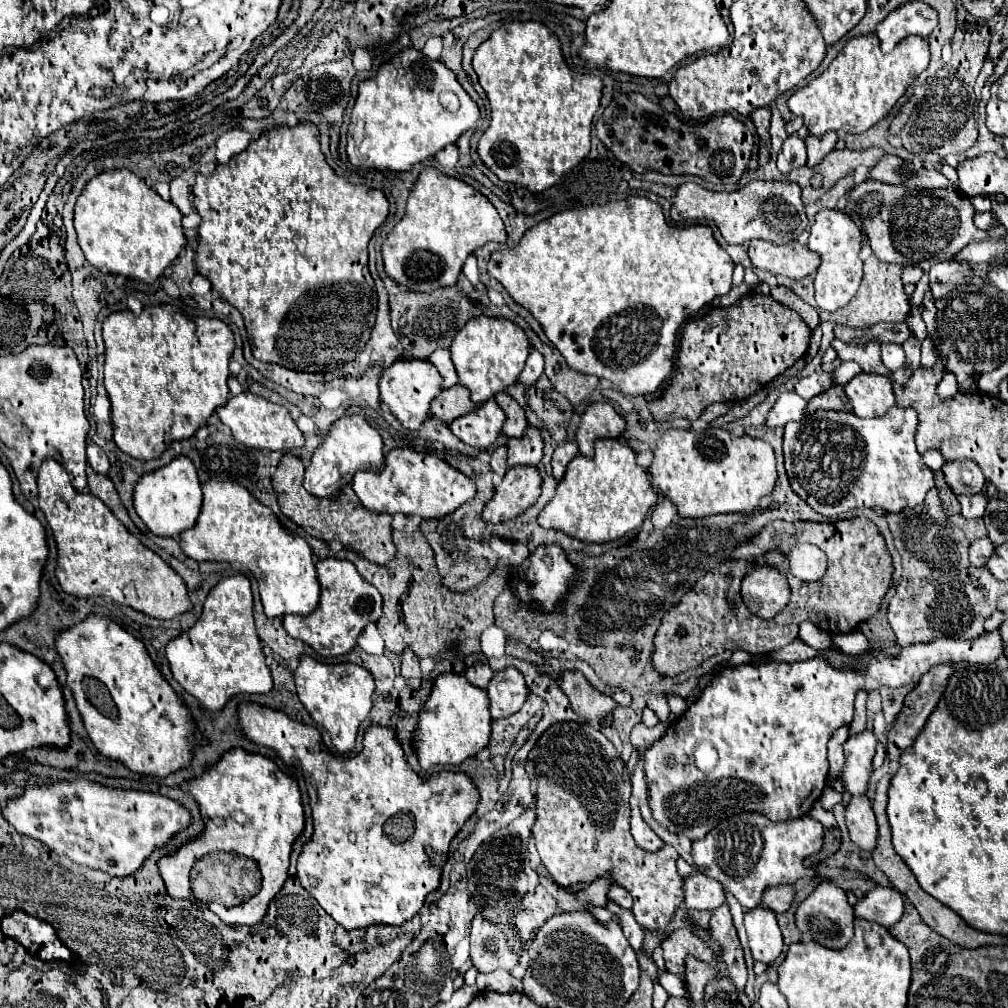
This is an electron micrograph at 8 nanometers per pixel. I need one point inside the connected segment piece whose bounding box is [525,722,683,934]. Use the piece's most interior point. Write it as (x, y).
(579, 839)

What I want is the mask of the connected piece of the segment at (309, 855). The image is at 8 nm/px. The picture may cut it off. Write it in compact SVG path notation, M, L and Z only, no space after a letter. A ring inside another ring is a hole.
M241 702L237 708L237 726L243 736L259 746L271 748L281 760L297 760L313 810L313 836L303 846L297 862L301 886L321 904L321 908L345 930L371 924L401 926L423 906L425 896L439 886L443 864L447 860L451 838L475 812L479 794L471 778L463 772L439 772L429 782L417 778L407 766L395 732L383 726L371 726L363 738L363 750L353 758L335 758L321 742L315 726L301 724L273 708L261 708L257 702Z

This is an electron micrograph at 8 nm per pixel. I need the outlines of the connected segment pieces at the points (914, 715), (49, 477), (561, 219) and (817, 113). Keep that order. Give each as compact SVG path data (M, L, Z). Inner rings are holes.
M953 664L933 666L919 680L919 684L905 696L901 712L897 714L895 722L885 732L885 748L887 748L889 760L895 760L901 756L899 742L913 744L913 740L917 738L917 734L925 726L929 714L937 706L939 696L943 694L953 670L955 670Z
M53 458L45 460L45 464L41 466L39 476L37 476L37 486L39 486L39 506L45 512L45 518L51 526L51 532L53 532L53 538L57 542L55 576L67 594L73 594L73 596L111 596L115 602L131 606L131 608L135 608L147 616L153 616L153 618L175 618L175 616L193 608L183 578L169 564L165 564L153 550L145 548L115 518L115 514L105 506L103 500L99 500L93 494L77 492L69 480L69 474L65 472L65 468L59 462L55 462Z
M629 196L605 206L565 210L539 222L525 232L515 248L495 250L487 270L517 304L541 322L547 338L565 356L569 368L609 380L625 396L645 396L653 394L671 376L675 340L685 320L731 290L733 268L733 260L713 238L709 226L671 226L659 202Z
M875 34L857 36L845 44L823 74L795 90L787 104L793 114L805 118L805 126L815 136L823 136L829 130L859 134L891 112L911 82L927 68L929 60L929 44L921 36L907 36L889 54L881 52Z

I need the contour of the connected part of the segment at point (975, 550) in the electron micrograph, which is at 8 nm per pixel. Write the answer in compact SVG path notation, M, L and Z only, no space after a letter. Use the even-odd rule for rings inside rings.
M979 538L975 542L971 542L969 548L969 560L973 566L985 566L985 562L989 560L989 556L993 554L993 544L989 538Z

